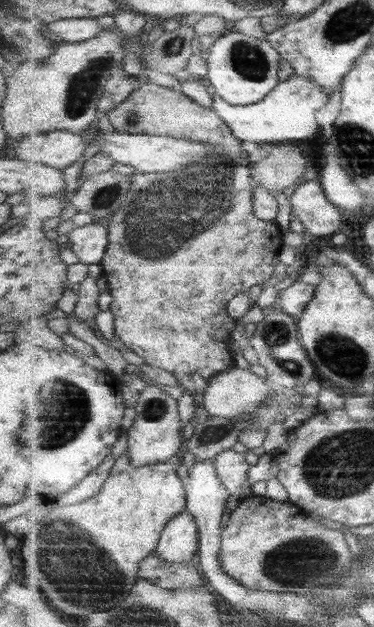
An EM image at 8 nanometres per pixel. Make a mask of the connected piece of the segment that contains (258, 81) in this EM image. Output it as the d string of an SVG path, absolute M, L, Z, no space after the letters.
M241 32L225 33L216 38L204 54L208 73L206 79L226 102L234 105L256 104L266 98L279 83L281 54L265 37L246 36Z

